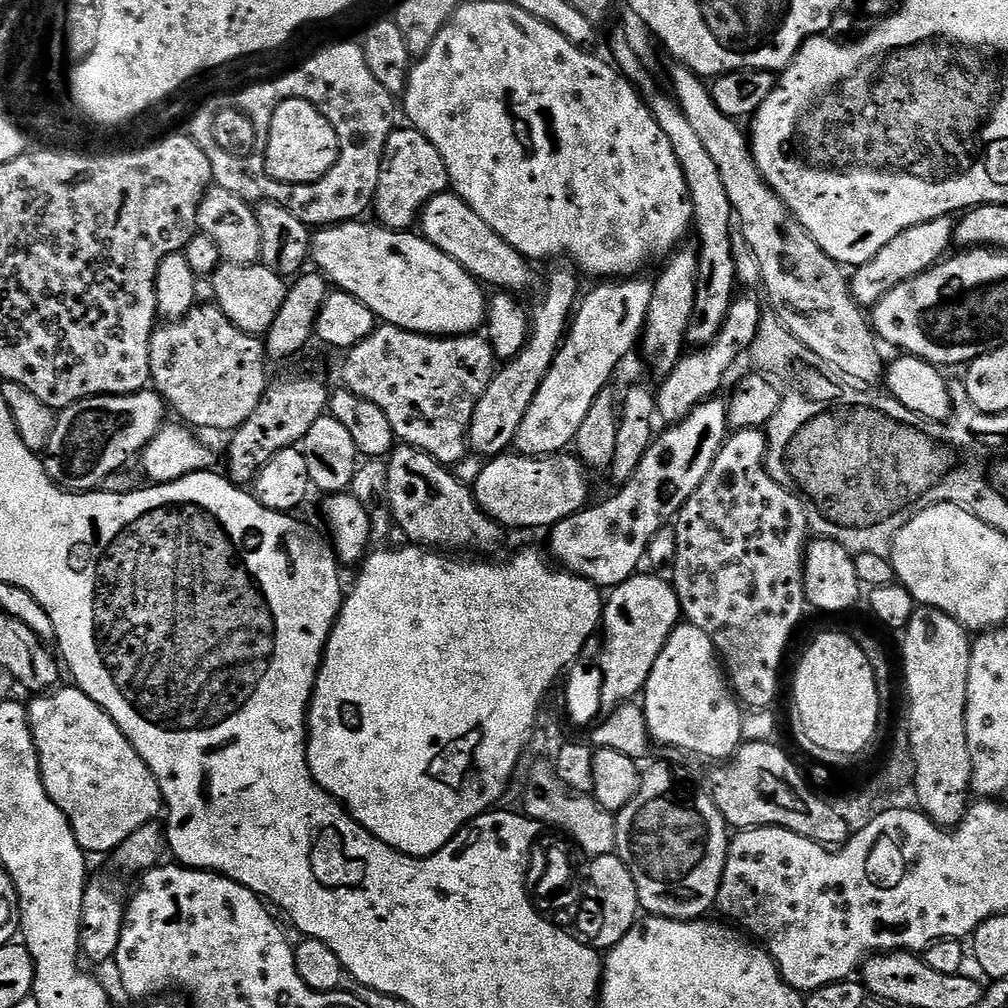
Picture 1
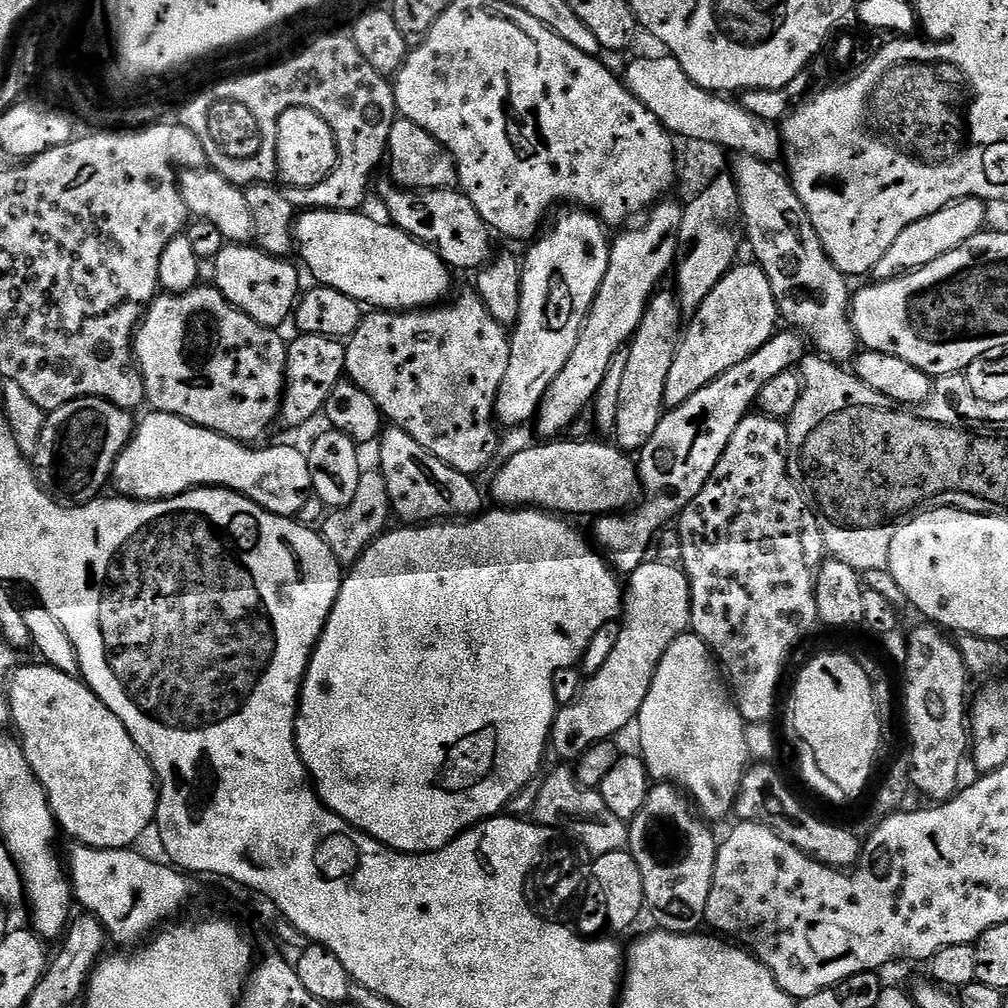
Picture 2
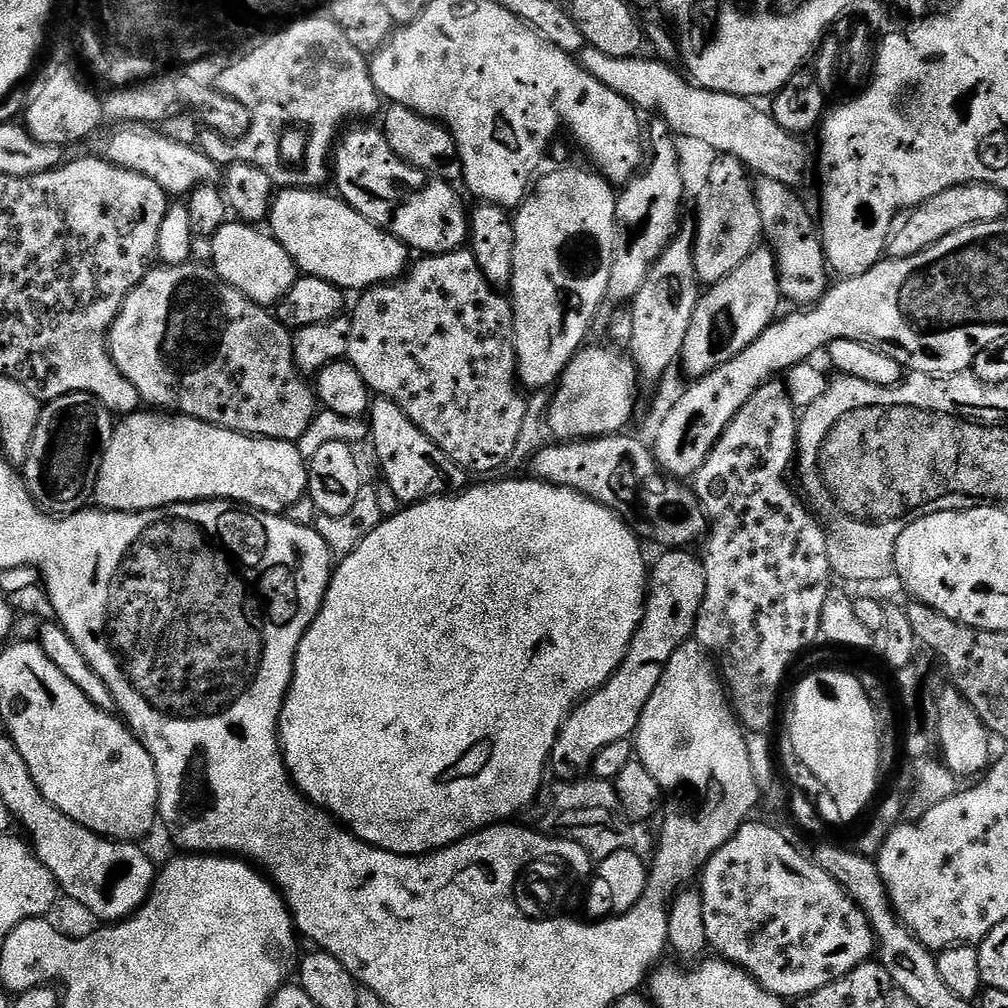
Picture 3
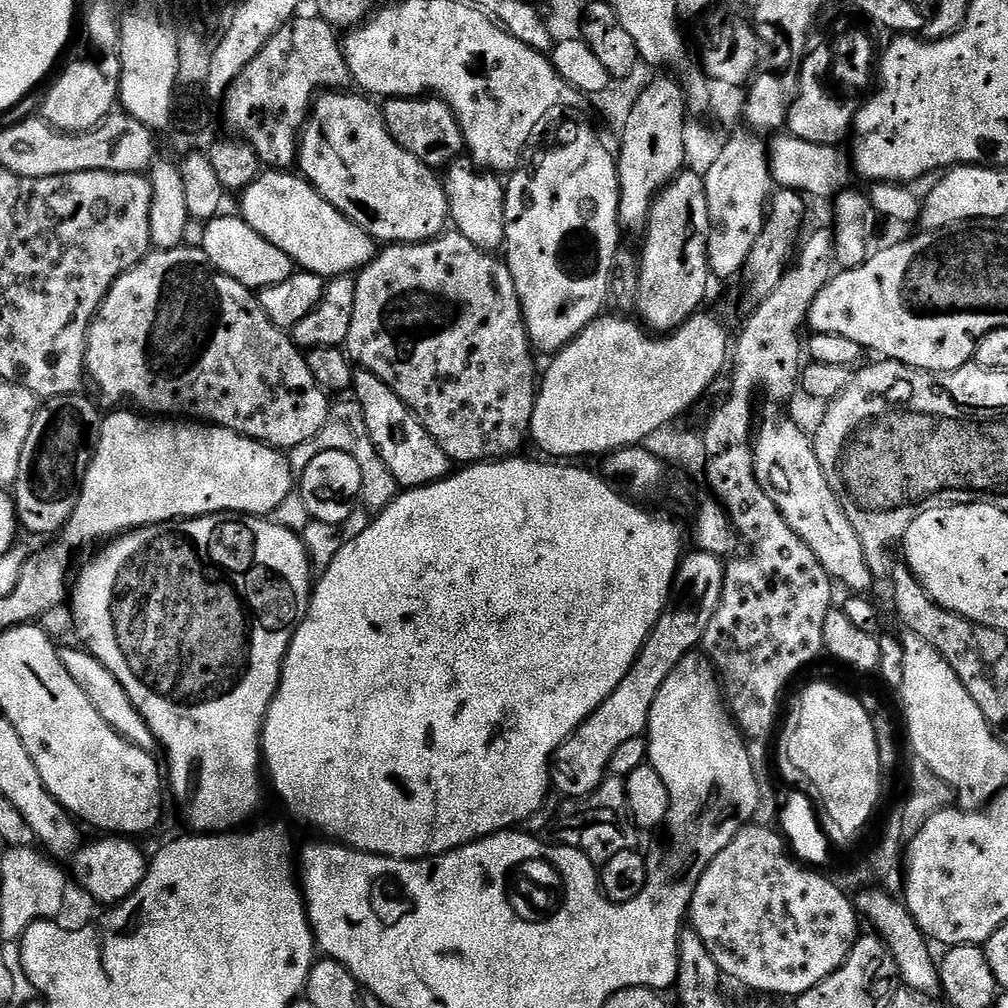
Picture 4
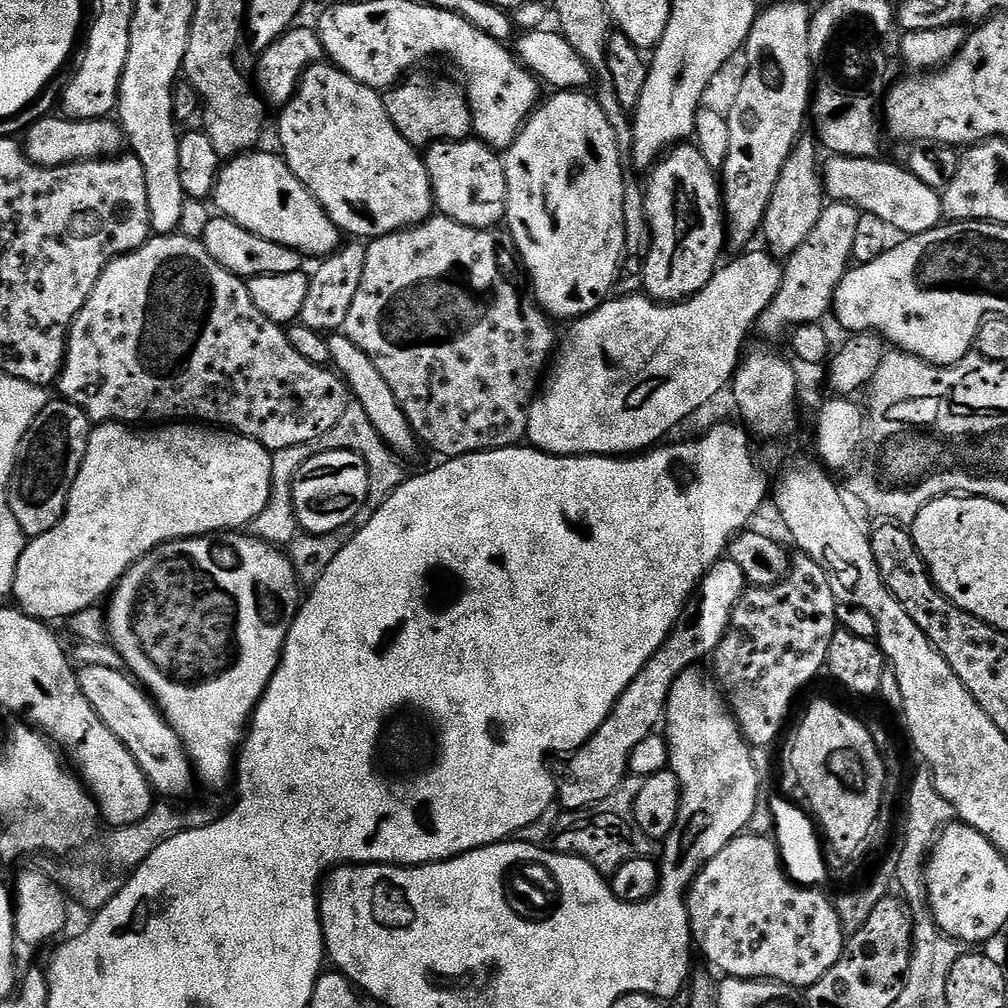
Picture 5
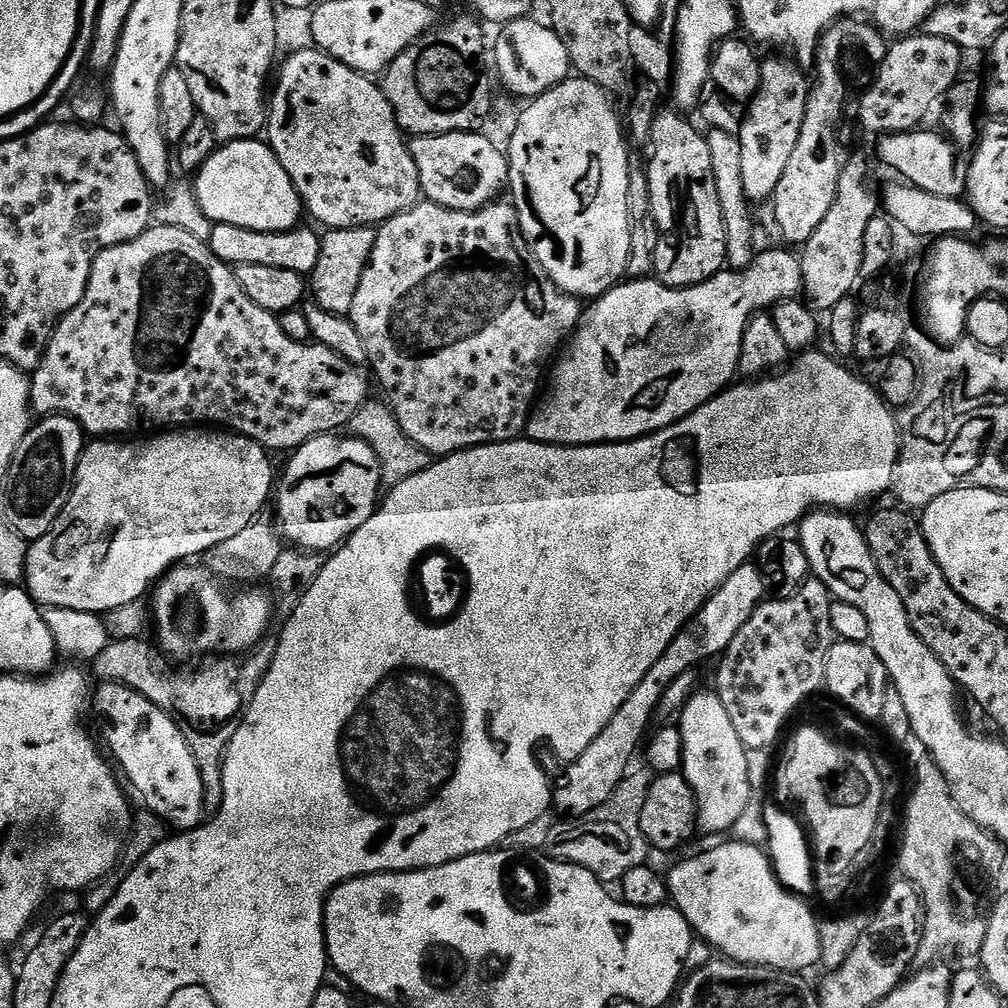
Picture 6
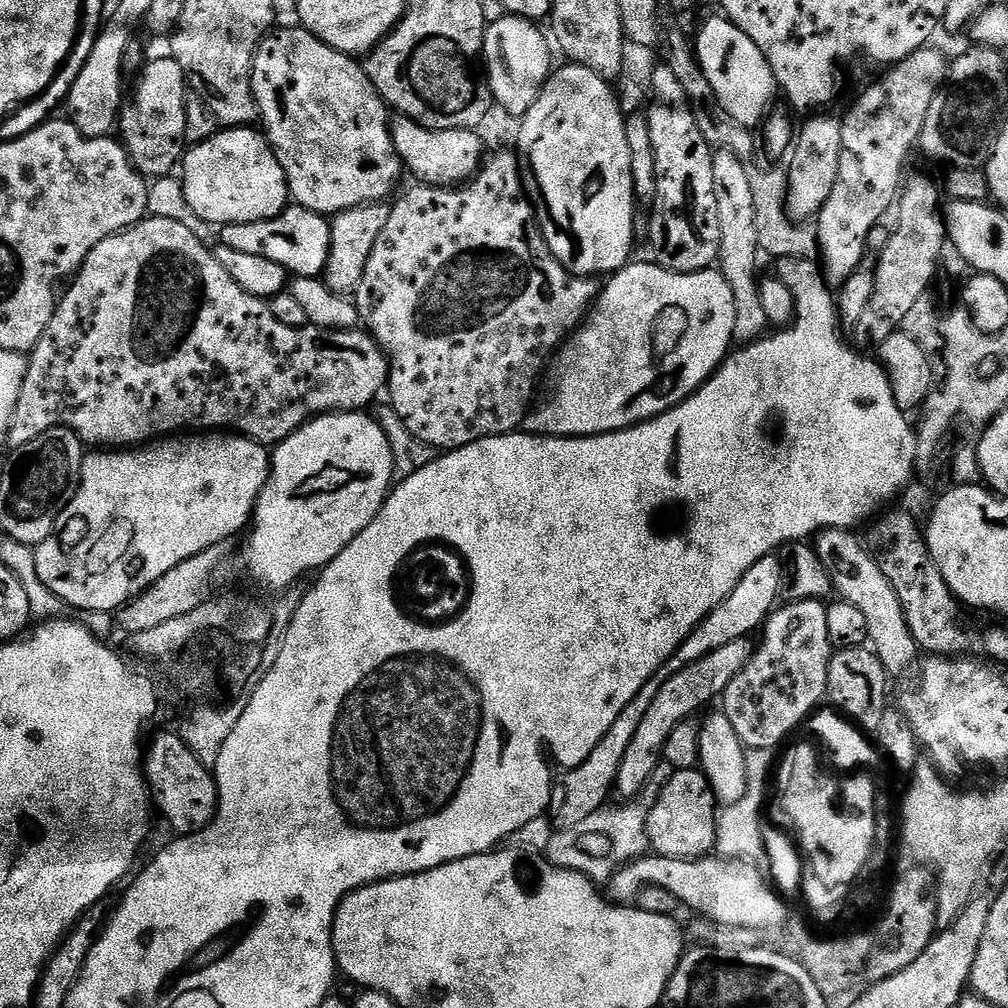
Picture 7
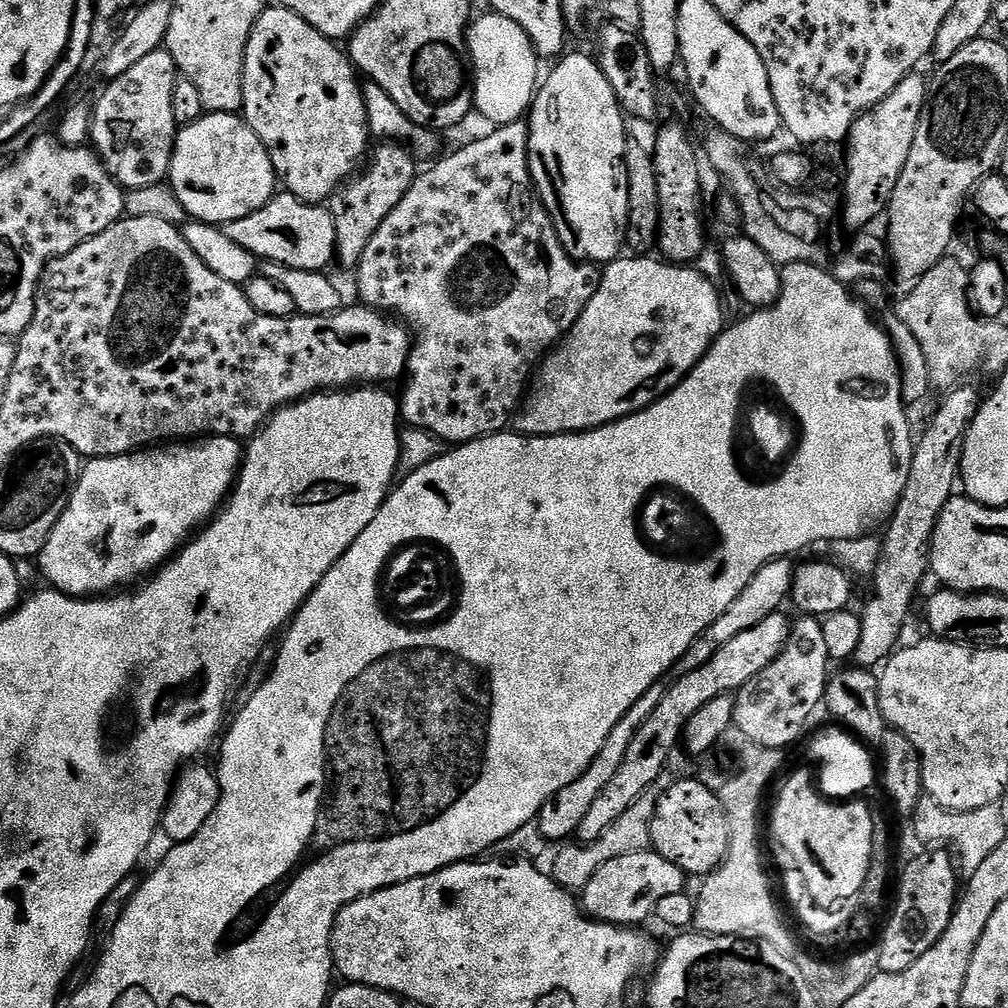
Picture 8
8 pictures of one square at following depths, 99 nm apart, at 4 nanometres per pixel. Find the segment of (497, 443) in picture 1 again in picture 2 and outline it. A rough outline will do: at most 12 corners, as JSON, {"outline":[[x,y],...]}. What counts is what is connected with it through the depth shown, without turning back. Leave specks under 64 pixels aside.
{"outline":[[568,213],[522,259],[495,419],[535,417],[610,262],[599,216]]}

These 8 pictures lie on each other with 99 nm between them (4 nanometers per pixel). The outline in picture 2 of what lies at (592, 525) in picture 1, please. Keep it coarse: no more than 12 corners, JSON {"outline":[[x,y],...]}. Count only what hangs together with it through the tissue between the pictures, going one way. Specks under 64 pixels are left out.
{"outline":[[777,331],[686,402],[638,453],[642,499],[595,517],[617,573],[702,490],[770,378],[805,341]]}

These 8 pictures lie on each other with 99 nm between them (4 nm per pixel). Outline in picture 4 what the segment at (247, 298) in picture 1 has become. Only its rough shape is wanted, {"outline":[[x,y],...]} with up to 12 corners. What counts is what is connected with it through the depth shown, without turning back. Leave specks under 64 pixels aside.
{"outline":[[239,215],[204,225],[219,272],[263,290],[297,266]]}

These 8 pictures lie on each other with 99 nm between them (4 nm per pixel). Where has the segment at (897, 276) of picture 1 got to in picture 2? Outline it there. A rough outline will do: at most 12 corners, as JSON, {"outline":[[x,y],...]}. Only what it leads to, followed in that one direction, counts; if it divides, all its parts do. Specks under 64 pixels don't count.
{"outline":[[968,196],[910,222],[871,279],[893,280],[985,231],[989,205]]}

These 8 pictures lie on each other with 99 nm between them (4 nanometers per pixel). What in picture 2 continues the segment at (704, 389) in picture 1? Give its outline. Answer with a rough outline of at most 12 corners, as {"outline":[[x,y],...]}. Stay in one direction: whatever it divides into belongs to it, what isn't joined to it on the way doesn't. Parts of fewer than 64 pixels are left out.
{"outline":[[759,264],[719,280],[667,375],[676,408],[756,352],[780,315]]}

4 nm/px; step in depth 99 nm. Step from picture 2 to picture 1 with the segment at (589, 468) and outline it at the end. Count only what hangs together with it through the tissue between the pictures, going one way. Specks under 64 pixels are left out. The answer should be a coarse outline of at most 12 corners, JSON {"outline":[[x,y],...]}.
{"outline":[[572,454],[491,457],[482,511],[505,529],[544,528],[589,503]]}

